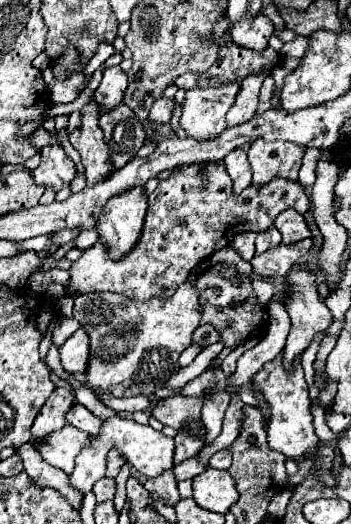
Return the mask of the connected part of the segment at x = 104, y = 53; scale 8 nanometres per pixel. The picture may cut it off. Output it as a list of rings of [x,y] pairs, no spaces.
[[[102,41],[100,45],[98,45],[97,53],[91,58],[91,60],[88,62],[88,64],[85,67],[85,75],[86,75],[86,81],[84,83],[84,87],[80,89],[80,92],[82,92],[88,85],[92,74],[96,69],[110,57],[114,53],[114,47],[110,45],[110,43],[106,43],[106,41]]]

